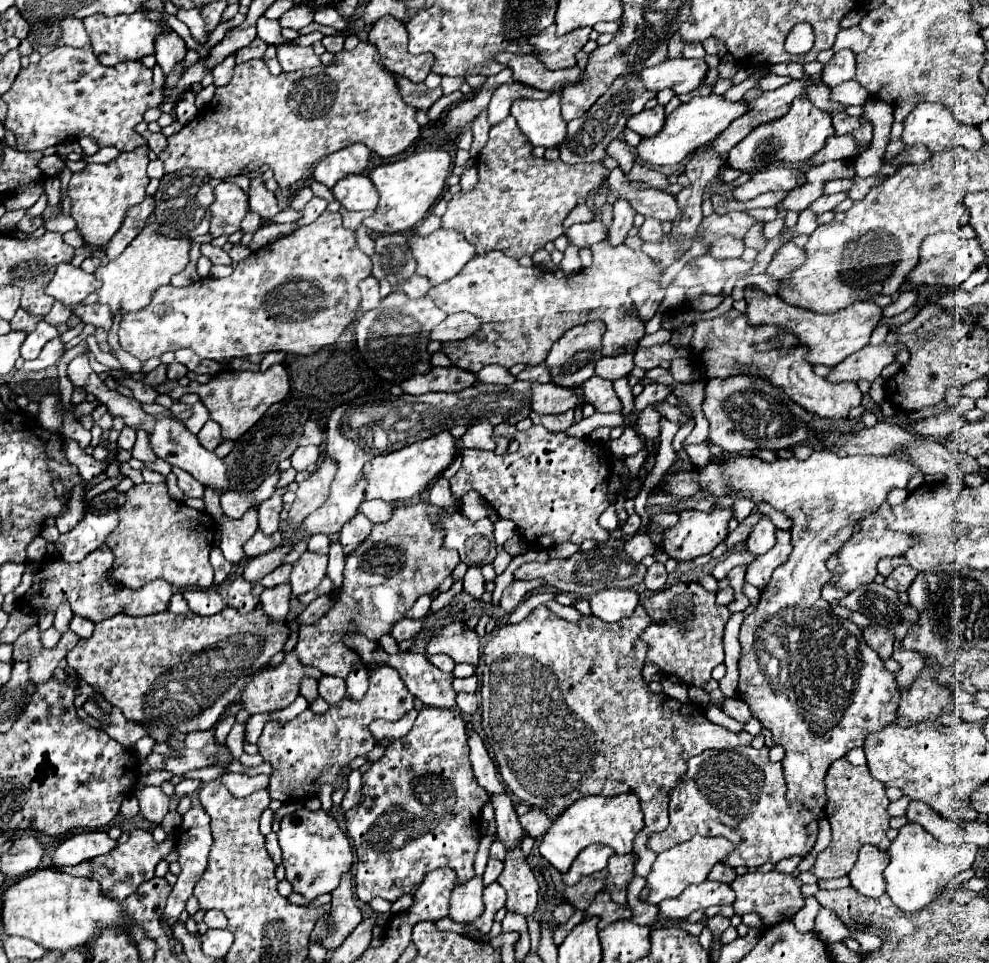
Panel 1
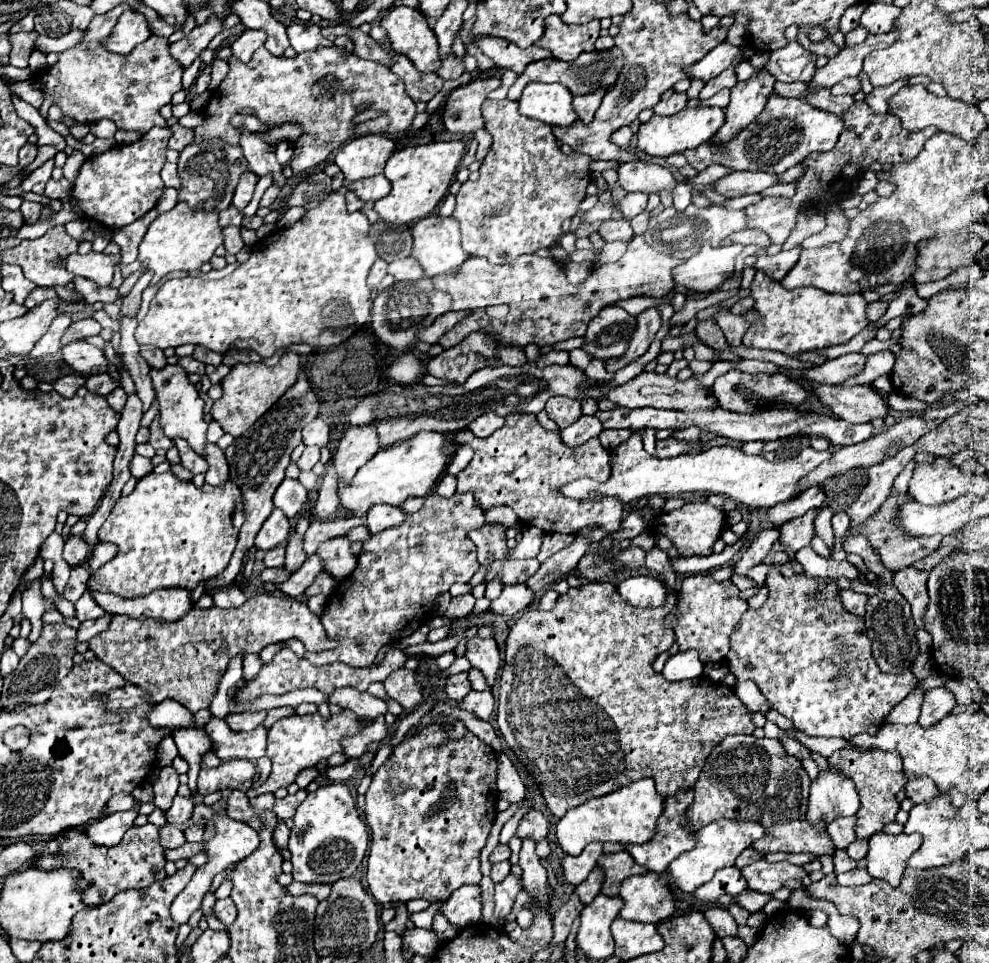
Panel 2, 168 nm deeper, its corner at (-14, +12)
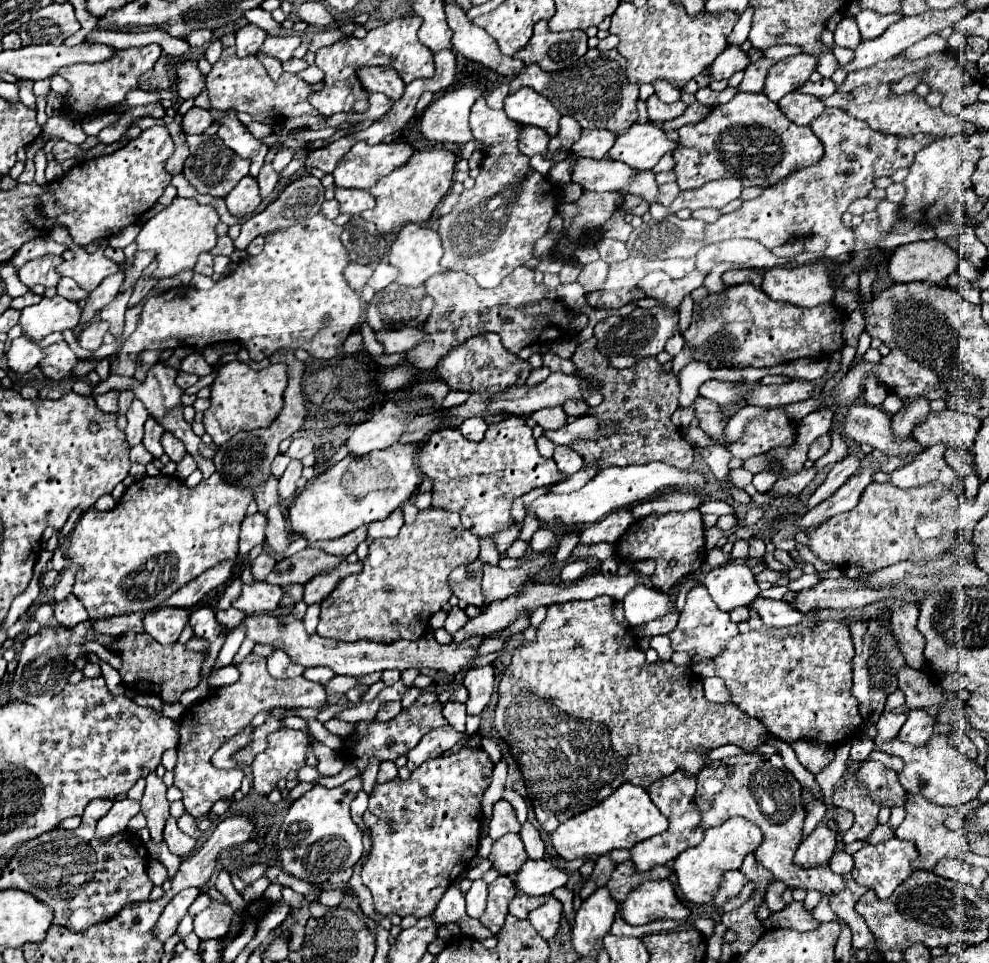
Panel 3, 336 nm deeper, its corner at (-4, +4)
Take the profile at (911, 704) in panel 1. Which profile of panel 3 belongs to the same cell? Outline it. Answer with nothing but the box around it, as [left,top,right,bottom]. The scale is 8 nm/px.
[897,709,933,747]

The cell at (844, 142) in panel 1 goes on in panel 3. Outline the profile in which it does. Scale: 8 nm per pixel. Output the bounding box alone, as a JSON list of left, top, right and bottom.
[705,107,937,263]

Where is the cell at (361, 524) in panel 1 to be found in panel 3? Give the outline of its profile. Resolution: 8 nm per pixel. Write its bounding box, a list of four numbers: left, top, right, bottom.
[369,507,403,539]

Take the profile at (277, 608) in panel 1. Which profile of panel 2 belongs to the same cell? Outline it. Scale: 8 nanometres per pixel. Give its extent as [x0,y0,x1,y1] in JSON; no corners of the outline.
[285,533,307,573]

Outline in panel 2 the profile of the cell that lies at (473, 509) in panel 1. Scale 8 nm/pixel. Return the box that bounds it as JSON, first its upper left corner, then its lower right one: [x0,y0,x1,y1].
[485,505,519,527]

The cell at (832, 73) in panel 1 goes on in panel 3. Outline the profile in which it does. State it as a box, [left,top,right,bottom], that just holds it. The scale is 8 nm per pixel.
[833,17,861,49]

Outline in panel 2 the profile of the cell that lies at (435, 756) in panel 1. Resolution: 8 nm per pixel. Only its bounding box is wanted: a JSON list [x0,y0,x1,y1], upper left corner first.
[365,711,497,903]

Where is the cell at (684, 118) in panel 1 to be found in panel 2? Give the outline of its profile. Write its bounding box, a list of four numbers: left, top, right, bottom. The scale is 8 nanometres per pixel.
[637,105,725,157]

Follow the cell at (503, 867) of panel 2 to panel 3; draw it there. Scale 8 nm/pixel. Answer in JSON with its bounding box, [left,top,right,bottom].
[465,879,487,919]

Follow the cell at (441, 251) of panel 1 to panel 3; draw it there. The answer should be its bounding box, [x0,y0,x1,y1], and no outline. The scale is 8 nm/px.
[389,225,445,287]

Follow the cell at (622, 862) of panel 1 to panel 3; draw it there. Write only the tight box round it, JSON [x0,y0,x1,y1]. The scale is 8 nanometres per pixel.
[631,769,705,871]

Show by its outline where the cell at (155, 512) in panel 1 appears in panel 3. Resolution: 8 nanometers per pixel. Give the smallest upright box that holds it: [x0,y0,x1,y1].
[67,473,253,619]

